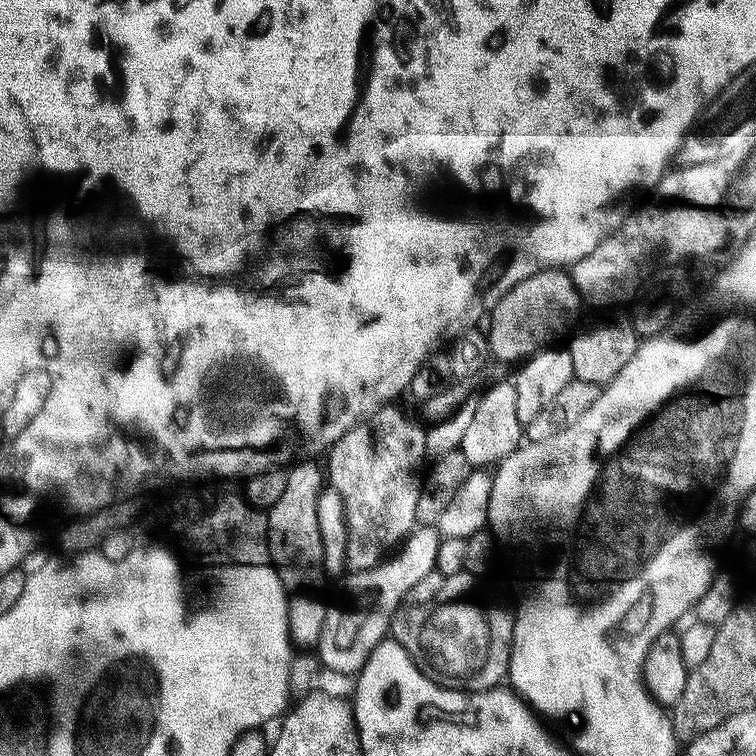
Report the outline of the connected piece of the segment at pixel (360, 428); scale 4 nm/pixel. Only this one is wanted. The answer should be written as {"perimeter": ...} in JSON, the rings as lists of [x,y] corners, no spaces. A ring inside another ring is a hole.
{"perimeter":[[[382,407],[367,420],[355,424],[338,438],[326,456],[327,483],[342,494],[346,514],[346,562],[353,571],[380,563],[408,539],[409,532],[418,524],[416,511],[422,469],[426,464],[425,429],[407,420],[403,410],[396,407]]]}

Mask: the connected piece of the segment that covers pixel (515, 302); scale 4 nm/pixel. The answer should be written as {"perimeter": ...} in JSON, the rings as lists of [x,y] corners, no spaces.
{"perimeter":[[[547,268],[530,278],[522,278],[490,310],[486,331],[490,350],[495,359],[522,362],[535,356],[580,312],[582,297],[574,286],[571,275],[564,268]]]}

